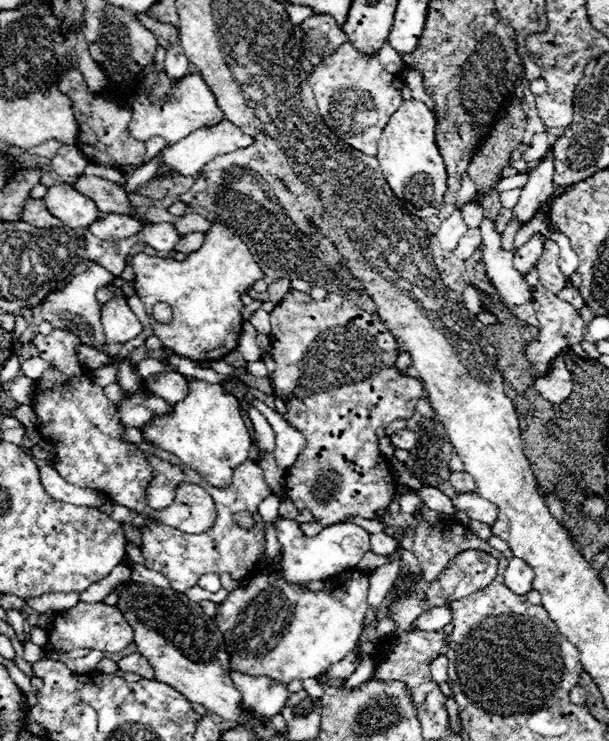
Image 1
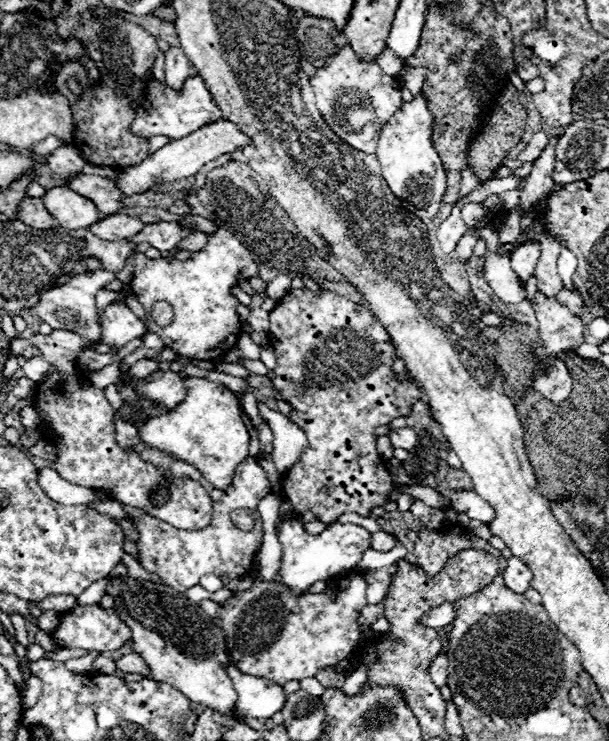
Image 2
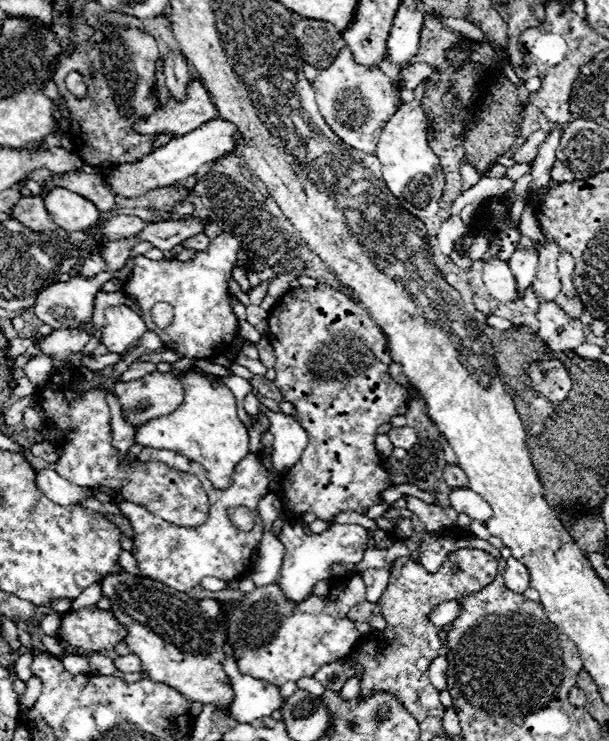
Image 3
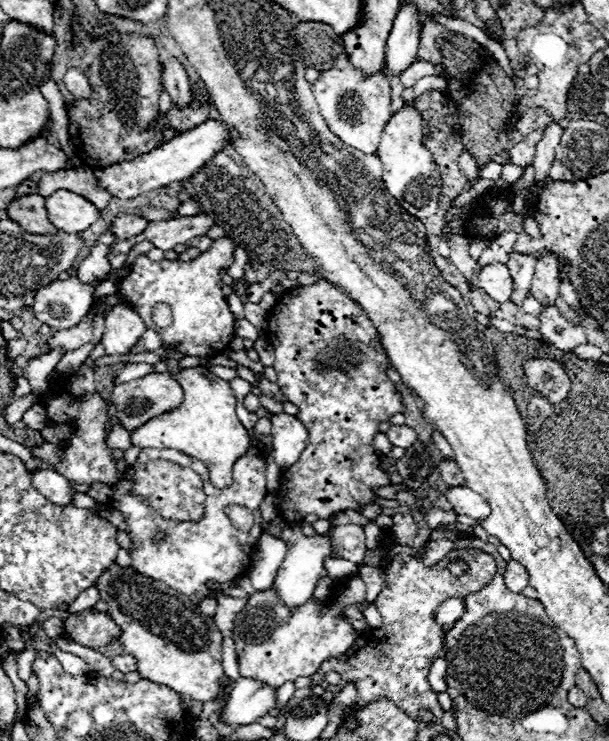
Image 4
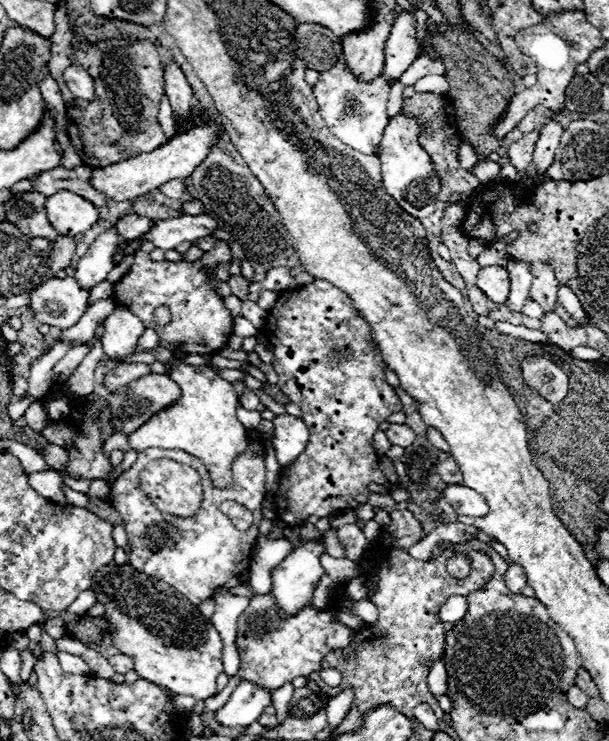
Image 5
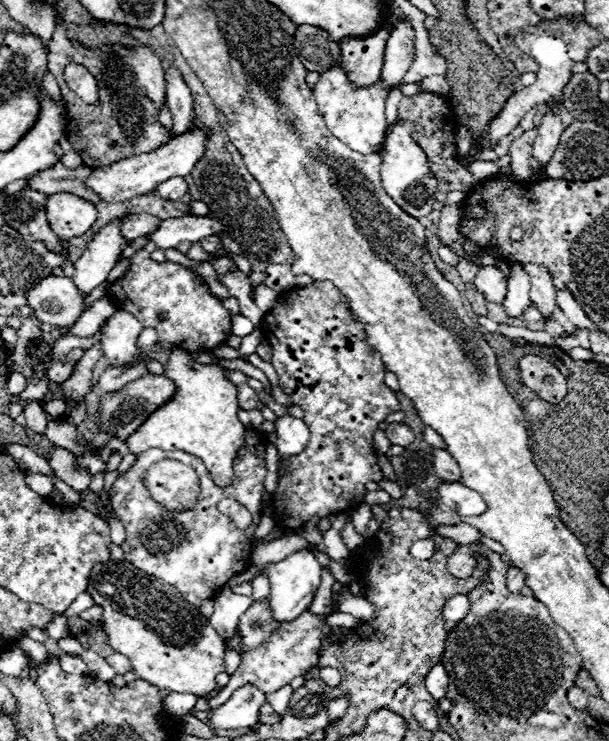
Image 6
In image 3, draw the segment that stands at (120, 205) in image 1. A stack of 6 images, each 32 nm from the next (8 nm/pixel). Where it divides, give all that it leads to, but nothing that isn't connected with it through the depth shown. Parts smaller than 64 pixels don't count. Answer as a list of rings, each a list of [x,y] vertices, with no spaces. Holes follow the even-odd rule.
[[[82,170],[72,172],[72,174],[52,174],[50,178],[46,178],[46,184],[42,186],[42,196],[52,192],[54,188],[68,188],[68,190],[88,198],[90,202],[94,202],[94,206],[100,212],[108,212],[116,198],[116,194],[102,182],[100,176],[86,174]]]

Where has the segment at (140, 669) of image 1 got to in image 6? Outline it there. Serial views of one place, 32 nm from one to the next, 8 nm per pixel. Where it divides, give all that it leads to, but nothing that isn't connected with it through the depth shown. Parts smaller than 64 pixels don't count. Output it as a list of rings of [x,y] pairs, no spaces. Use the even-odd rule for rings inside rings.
[[[110,654],[110,656],[106,656],[106,662],[116,670],[116,674],[126,674],[128,670],[132,670],[130,660],[122,654]]]

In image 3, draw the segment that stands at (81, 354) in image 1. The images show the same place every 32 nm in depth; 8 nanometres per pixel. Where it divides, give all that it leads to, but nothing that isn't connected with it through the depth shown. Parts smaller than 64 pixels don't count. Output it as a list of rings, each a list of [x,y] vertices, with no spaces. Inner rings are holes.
[[[93,354],[85,356],[83,360],[83,365],[92,371],[98,371],[106,368],[107,366],[114,365],[121,361],[123,356],[120,354],[104,354],[100,356],[94,356]]]

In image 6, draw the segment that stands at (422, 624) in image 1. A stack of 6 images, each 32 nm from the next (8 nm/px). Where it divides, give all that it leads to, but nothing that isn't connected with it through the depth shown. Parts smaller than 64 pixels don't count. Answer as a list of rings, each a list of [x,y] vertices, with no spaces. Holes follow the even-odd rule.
[[[460,594],[460,596],[452,596],[446,602],[446,606],[442,610],[442,616],[450,622],[460,622],[462,618],[466,618],[468,612],[470,612],[470,600],[468,600],[468,596]]]

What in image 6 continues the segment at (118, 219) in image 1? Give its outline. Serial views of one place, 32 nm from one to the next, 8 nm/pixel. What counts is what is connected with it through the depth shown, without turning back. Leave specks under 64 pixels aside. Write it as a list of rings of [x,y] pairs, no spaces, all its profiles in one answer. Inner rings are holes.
[[[130,214],[124,222],[122,222],[122,236],[126,240],[134,240],[140,236],[150,236],[156,228],[160,226],[160,218],[152,216],[152,214]]]

